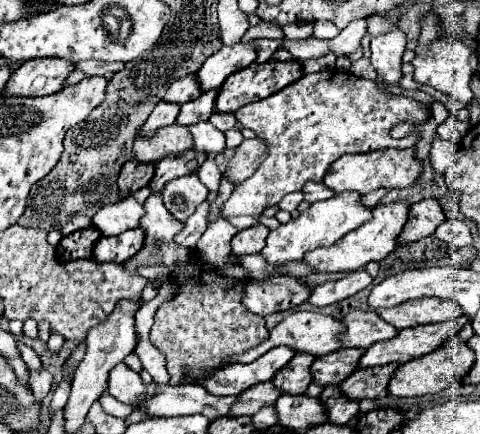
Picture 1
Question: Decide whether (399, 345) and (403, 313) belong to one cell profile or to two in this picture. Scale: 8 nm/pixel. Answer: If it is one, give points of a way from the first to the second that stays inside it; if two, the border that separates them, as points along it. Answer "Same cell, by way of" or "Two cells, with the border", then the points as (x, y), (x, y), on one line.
Two cells, with the border (399, 331), (404, 330), (404, 328), (419, 325), (447, 322), (458, 318), (458, 316), (463, 315)

